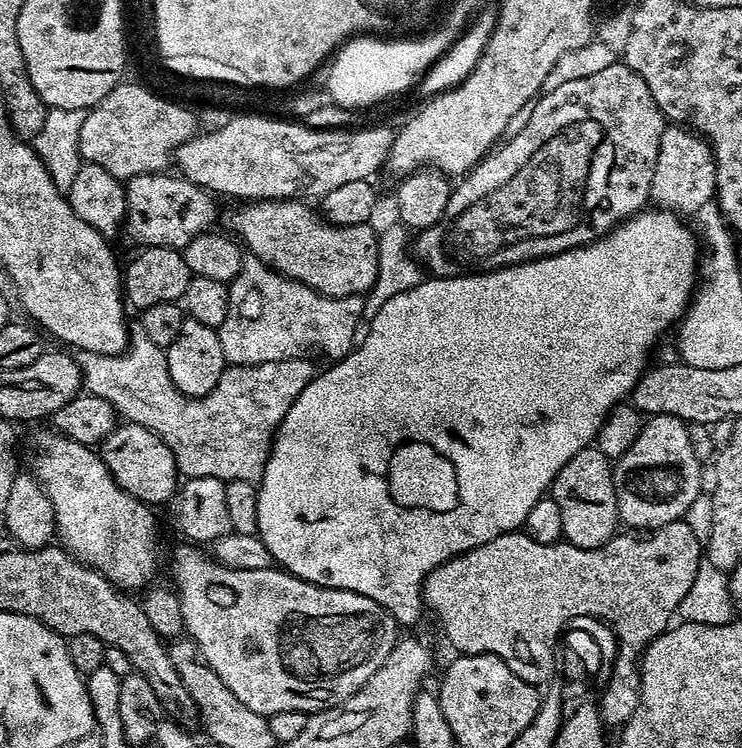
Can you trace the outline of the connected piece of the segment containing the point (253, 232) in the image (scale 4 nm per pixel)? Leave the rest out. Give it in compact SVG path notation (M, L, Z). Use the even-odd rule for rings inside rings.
M257 200L245 203L236 212L236 232L239 243L251 255L280 273L289 280L305 284L321 296L364 296L371 292L376 282L378 272L378 242L377 229L367 224L329 224L319 211L311 208L311 203L298 200Z

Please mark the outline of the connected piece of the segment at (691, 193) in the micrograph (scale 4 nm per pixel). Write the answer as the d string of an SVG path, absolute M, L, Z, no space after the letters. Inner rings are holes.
M684 126L665 127L662 142L658 146L658 166L654 166L651 199L657 200L661 209L671 210L684 218L692 218L715 195L716 160L708 141Z

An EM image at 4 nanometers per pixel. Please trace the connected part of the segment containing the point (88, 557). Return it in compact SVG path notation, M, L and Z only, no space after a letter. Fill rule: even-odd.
M47 430L32 440L28 456L35 476L54 506L58 540L65 552L81 560L121 590L143 589L157 575L160 532L151 507L118 486L95 447Z

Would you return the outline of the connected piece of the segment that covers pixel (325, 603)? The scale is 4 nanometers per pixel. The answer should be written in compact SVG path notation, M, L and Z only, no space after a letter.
M184 542L184 545L172 556L172 574L176 592L179 593L181 602L181 614L184 619L184 632L193 640L196 647L200 649L200 655L205 664L209 664L218 678L230 686L234 693L234 698L238 702L243 702L245 706L250 706L263 716L273 716L282 710L298 710L299 712L314 713L322 712L325 708L335 708L337 704L343 704L357 692L375 672L379 670L390 658L398 639L398 621L386 611L378 602L366 598L362 594L354 594L350 590L338 590L337 588L323 588L317 584L306 582L297 576L291 576L289 572L281 570L279 567L263 568L262 570L242 570L241 568L231 568L220 563L213 558L203 547L192 542Z

